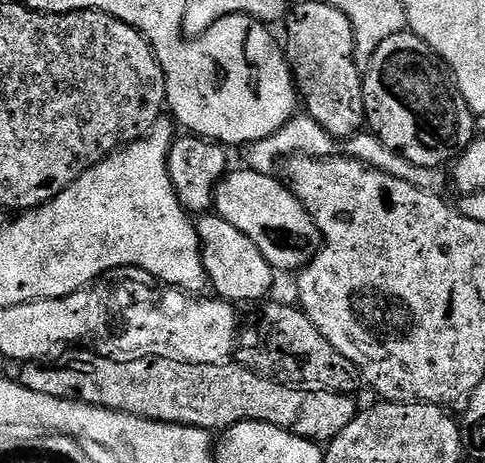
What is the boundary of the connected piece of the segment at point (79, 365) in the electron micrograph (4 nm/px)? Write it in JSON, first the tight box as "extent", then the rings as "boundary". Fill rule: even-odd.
{"extent":[17,351,357,445],"boundary":[[[83,351],[79,359],[64,367],[46,367],[49,365],[43,361],[28,362],[17,379],[25,389],[38,395],[76,399],[105,409],[127,411],[143,419],[155,419],[159,423],[181,423],[212,433],[238,423],[268,423],[297,437],[313,439],[320,445],[335,439],[357,414],[351,395],[300,389],[278,382],[250,366],[242,367],[236,361],[193,364],[155,355],[124,359],[122,363],[119,359],[106,359],[103,355]]]}

